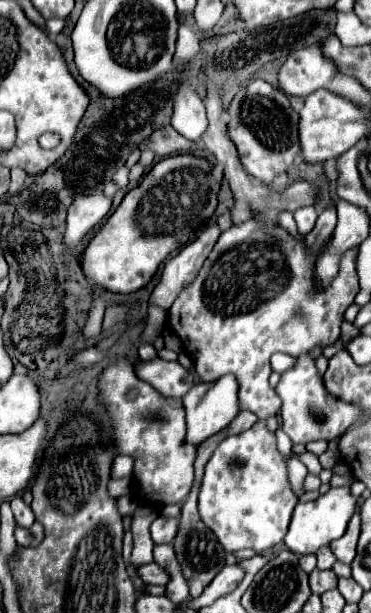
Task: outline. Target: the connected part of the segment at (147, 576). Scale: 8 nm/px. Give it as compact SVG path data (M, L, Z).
M155 562L145 564L145 566L139 566L137 568L137 576L141 578L143 584L159 584L159 586L165 586L169 582L169 574L163 568L159 568Z

